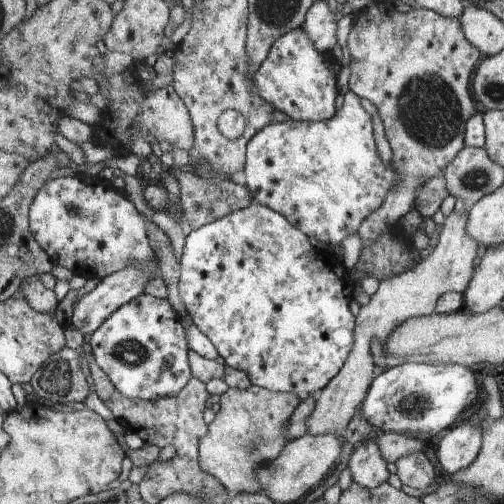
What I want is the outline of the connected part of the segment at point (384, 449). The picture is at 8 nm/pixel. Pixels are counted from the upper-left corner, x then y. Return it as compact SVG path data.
M392 431L379 433L376 440L386 462L396 462L400 458L416 454L416 452L424 453L424 448L427 445L425 438L406 436Z

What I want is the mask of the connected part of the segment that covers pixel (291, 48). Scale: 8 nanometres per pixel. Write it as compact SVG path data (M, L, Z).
M304 26L281 36L269 51L268 58L253 76L257 99L264 98L276 110L280 110L295 121L325 121L338 112L338 74L334 68L339 66L330 51L320 52L310 40Z

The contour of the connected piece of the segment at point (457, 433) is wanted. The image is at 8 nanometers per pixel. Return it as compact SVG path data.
M466 421L449 428L436 451L440 466L452 475L462 468L468 468L480 452L482 446L482 423Z

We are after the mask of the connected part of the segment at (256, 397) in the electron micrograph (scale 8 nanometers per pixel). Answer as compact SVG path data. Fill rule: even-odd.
M252 384L244 390L228 387L228 390L221 396L220 410L215 414L209 432L206 432L206 436L201 439L201 467L214 476L230 496L242 492L258 493L260 491L260 482L256 480L256 470L266 462L272 462L282 452L282 448L286 447L288 438L284 434L284 428L293 411L301 404L302 399L303 396L274 392Z

